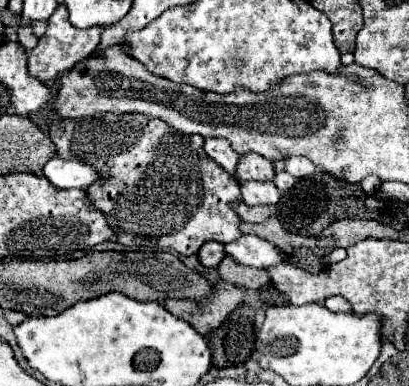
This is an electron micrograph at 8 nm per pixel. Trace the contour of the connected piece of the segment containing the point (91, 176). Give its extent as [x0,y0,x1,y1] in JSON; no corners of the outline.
[43,155,101,189]

